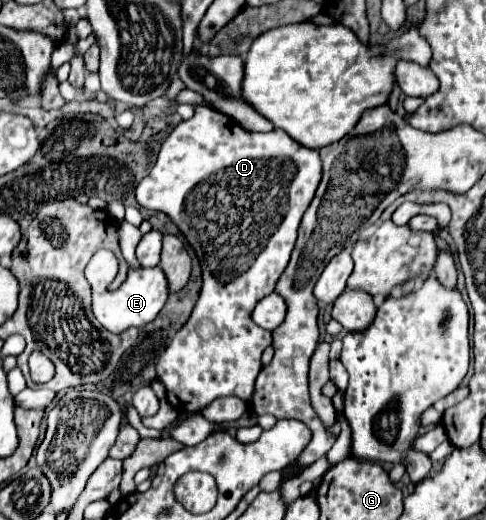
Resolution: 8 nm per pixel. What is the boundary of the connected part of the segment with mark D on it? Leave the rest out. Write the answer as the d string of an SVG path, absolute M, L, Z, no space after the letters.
M196 105L196 115L188 121L180 121L172 133L168 135L168 139L162 143L160 151L158 151L158 161L156 165L150 169L150 173L136 185L134 189L134 195L136 195L136 201L140 203L140 207L148 209L148 211L160 211L164 215L168 215L172 219L172 223L180 229L180 233L186 237L186 241L190 243L190 247L196 251L196 257L198 261L202 263L202 289L200 289L200 295L198 295L198 301L194 305L194 311L190 315L190 319L186 321L186 325L174 335L174 339L168 343L168 347L164 349L164 353L160 355L158 363L156 363L156 375L158 375L158 381L164 385L166 389L166 399L168 403L180 411L180 413L198 413L202 411L206 405L210 405L214 399L218 397L226 397L226 395L236 395L240 397L242 401L250 401L252 393L254 393L254 381L262 369L262 363L260 363L260 357L262 357L262 351L272 343L272 335L268 331L264 331L262 327L258 327L256 323L252 323L250 319L250 313L252 309L256 307L256 303L270 295L274 291L274 285L276 285L276 279L282 275L284 267L288 265L288 259L290 259L290 253L292 253L292 247L296 243L296 231L298 231L298 225L300 225L300 219L304 215L304 211L308 209L314 193L316 193L316 187L322 179L322 161L320 161L320 155L318 151L314 149L308 149L300 143L296 143L292 137L288 137L288 133L280 131L280 129L274 129L270 133L248 133L244 131L232 117L220 113L220 111L214 111L214 109L208 109L208 107L202 107L202 105Z

